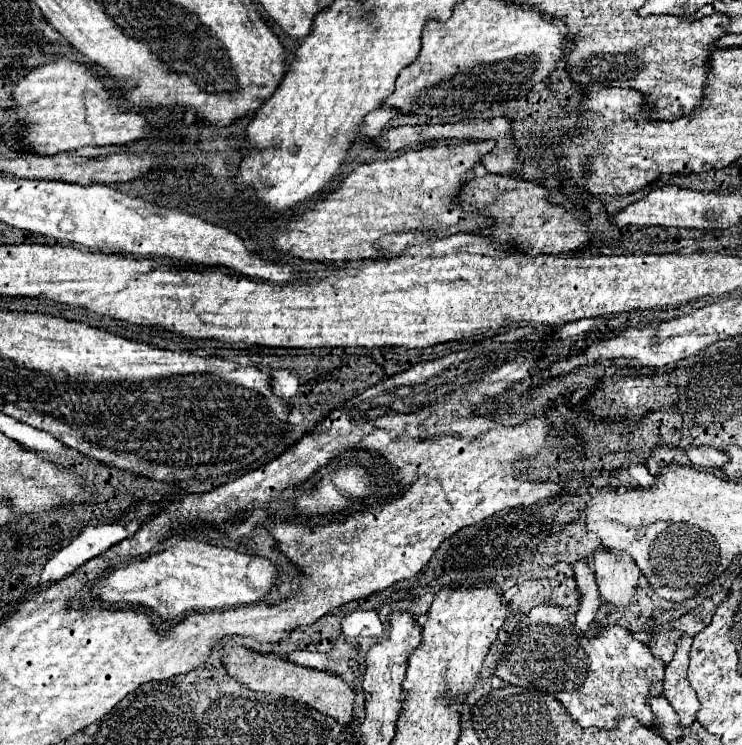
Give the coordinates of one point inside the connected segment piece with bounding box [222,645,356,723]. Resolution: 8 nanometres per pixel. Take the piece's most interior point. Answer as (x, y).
(328, 693)

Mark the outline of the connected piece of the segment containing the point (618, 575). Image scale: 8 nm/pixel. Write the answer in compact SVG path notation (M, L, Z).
M608 549L598 551L594 555L594 573L600 587L600 599L610 611L624 611L630 607L640 579L640 569L630 557L618 557Z

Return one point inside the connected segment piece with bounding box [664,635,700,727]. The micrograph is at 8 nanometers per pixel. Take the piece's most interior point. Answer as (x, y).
(677, 690)

